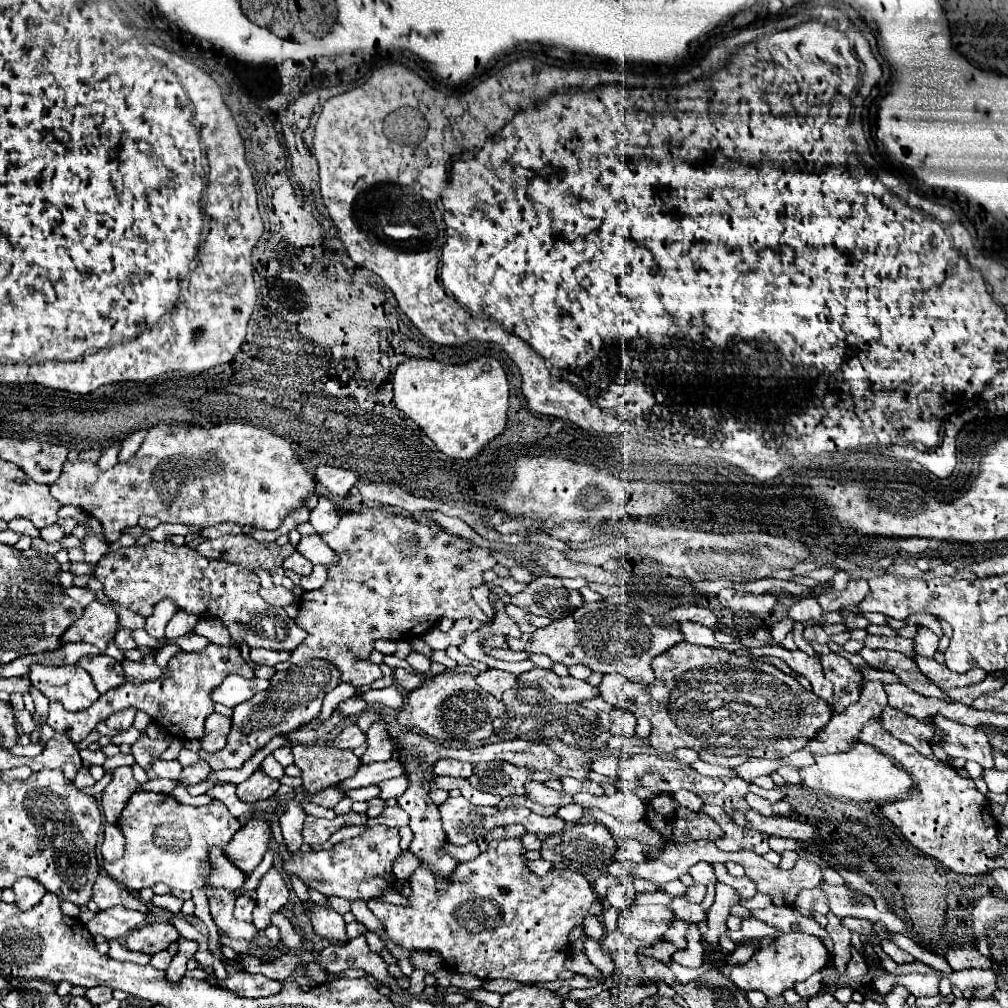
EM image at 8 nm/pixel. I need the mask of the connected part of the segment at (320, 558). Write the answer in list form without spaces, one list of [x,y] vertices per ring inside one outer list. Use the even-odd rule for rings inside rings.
[[[319,534],[313,536],[303,536],[297,550],[309,558],[313,564],[321,564],[321,566],[331,566],[337,562],[337,556],[327,548],[327,544],[321,542]]]

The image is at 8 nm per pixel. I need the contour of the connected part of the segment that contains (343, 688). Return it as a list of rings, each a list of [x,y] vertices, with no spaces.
[[[349,683],[338,684],[323,700],[322,709],[317,719],[327,719],[331,713],[337,708],[337,705],[352,697],[356,692],[356,688]]]

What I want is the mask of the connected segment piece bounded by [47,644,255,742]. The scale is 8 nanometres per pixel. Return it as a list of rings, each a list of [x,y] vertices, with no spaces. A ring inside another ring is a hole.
[[[209,644],[207,648],[199,652],[185,652],[181,650],[169,660],[167,672],[159,680],[143,682],[143,684],[123,684],[103,696],[83,712],[67,712],[59,702],[49,704],[49,718],[47,724],[65,736],[69,736],[73,742],[81,742],[99,722],[109,718],[113,712],[119,712],[127,706],[133,706],[137,710],[147,712],[169,736],[181,738],[181,740],[199,740],[203,738],[203,724],[205,718],[213,712],[213,702],[209,698],[211,688],[217,688],[225,676],[239,674],[243,678],[253,678],[253,670],[243,662],[241,652],[231,646],[219,646]]]

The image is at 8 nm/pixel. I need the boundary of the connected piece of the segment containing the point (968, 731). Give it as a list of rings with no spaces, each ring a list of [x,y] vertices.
[[[935,716],[935,724],[947,734],[943,740],[943,748],[951,758],[973,760],[985,770],[993,768],[993,748],[983,732],[975,732],[975,728],[957,724],[943,716]]]

